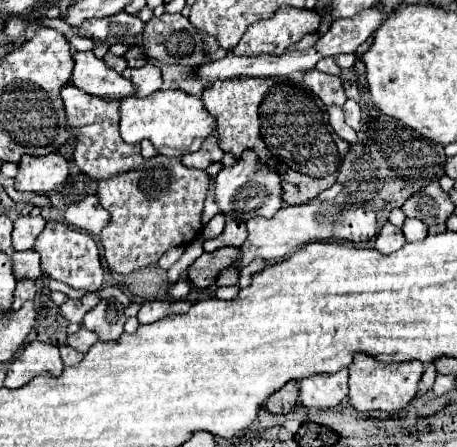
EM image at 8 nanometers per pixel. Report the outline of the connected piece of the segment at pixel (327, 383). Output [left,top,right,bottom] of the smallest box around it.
[300,370,348,410]

